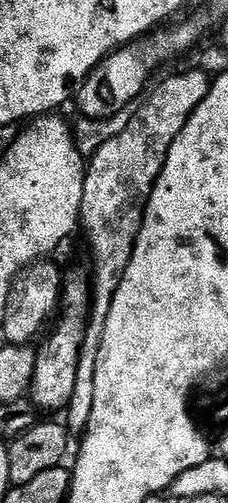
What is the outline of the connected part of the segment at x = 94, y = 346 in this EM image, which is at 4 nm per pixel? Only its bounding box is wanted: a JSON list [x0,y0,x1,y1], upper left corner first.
[67,67,210,434]

